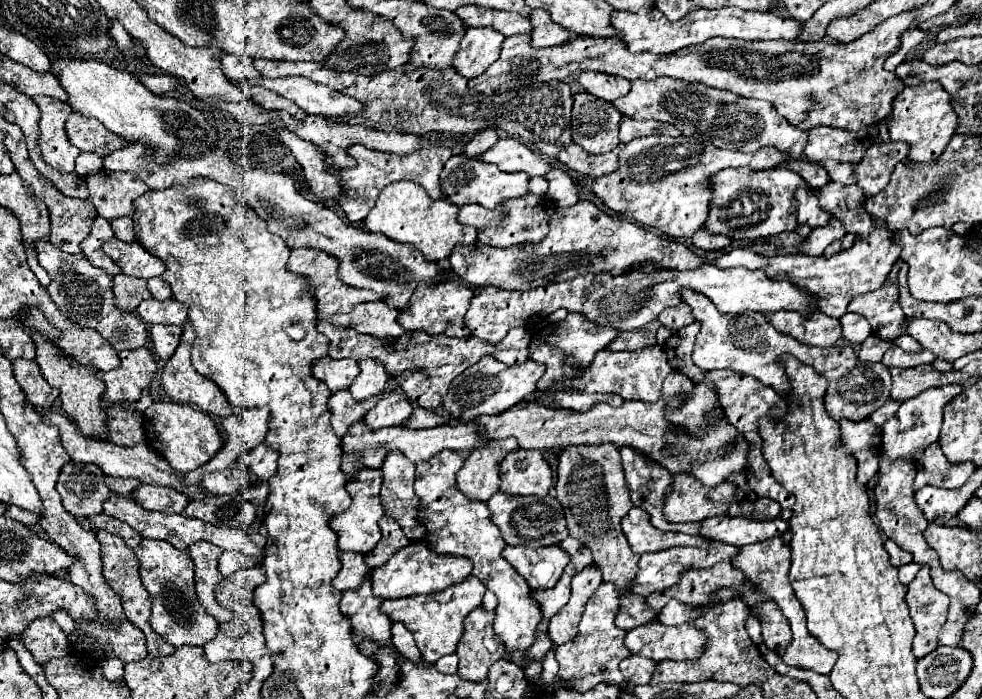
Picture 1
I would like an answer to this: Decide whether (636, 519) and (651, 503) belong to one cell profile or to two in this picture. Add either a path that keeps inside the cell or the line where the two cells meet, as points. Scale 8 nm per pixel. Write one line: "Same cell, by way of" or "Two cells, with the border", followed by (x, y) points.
Two cells, with the border (633, 507), (645, 510), (649, 514), (649, 518), (655, 528), (685, 534), (698, 533)

